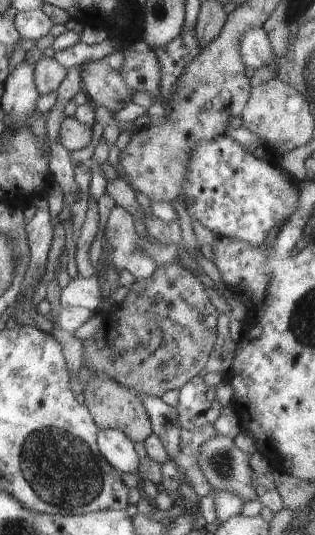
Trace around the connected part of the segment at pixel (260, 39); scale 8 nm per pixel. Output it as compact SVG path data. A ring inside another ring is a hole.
M251 28L242 33L239 39L238 52L241 63L253 70L263 65L267 66L274 61L271 44L261 28Z

